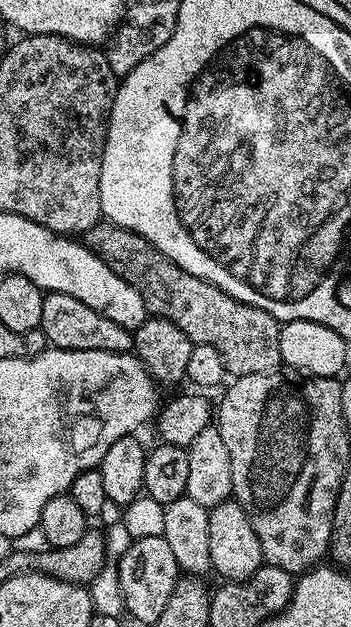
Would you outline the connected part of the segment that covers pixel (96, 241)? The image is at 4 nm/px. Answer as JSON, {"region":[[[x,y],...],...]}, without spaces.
{"region":[[[101,223],[88,230],[86,244],[118,276],[136,288],[151,316],[165,317],[174,323],[174,327],[182,327],[193,345],[214,347],[214,351],[222,355],[222,363],[233,378],[274,373],[281,368],[278,351],[281,322],[266,311],[242,303],[210,282],[182,271],[182,267],[162,255],[162,251],[155,249],[134,229]]]}

